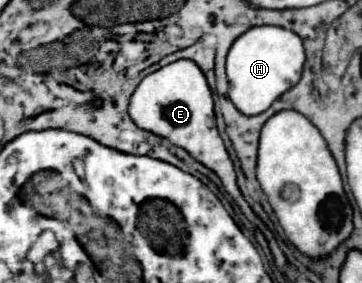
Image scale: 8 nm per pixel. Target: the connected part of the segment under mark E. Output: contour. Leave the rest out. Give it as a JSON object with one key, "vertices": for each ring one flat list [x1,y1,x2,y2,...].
{"vertices":[[177,60,177,62,171,62,171,64,163,66,163,68,159,68,153,74,147,74,141,80,141,84,137,86,137,90,133,92,133,96,131,96,129,116,133,118,133,122,139,128,167,138,171,144,187,150,195,160,199,160,201,164,211,168,221,178,225,190,237,202,241,212,251,222,261,222,253,214,253,210,249,208,249,204,245,202,245,198,241,196,241,192,237,188,233,162,231,162,231,158,229,158,229,154,227,154,227,150,223,146,223,140,221,140,221,136,217,132,217,126,215,126,213,96,211,96,209,84,207,84,201,68,195,62]]}

